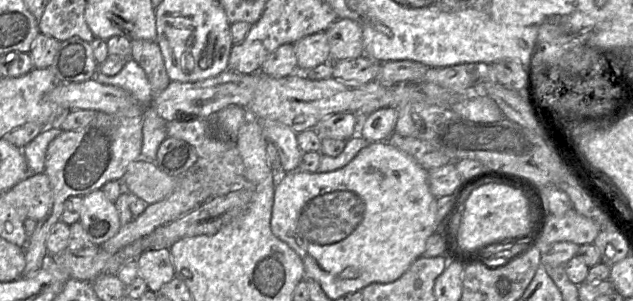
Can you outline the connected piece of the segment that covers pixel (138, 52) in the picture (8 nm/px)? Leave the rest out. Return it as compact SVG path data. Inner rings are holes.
M131 40L131 58L145 71L151 86L152 99L170 84L163 56L156 41Z

